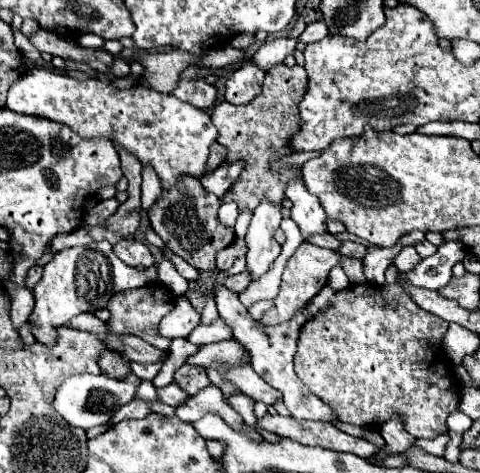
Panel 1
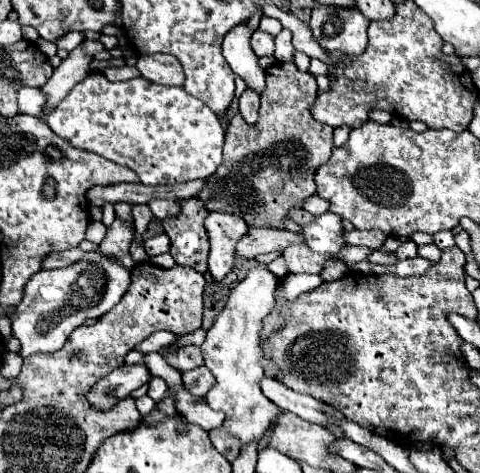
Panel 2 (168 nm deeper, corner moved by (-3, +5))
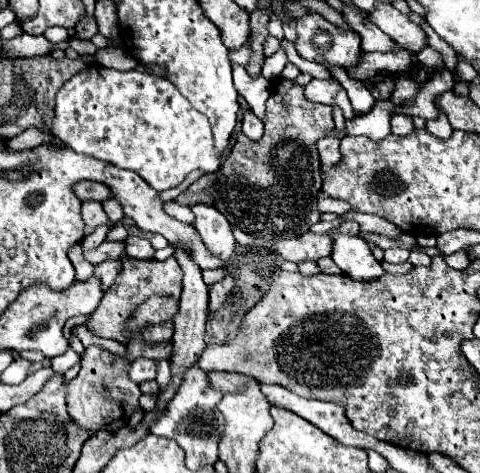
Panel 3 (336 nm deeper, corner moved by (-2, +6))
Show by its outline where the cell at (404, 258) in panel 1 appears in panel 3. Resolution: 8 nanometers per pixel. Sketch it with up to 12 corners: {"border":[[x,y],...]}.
{"border":[[390,248],[384,252],[384,262],[406,262],[410,250]]}

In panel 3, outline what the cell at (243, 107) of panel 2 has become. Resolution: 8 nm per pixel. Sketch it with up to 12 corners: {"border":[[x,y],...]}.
{"border":[[252,110],[244,112],[242,132],[250,140],[260,140],[264,124]]}

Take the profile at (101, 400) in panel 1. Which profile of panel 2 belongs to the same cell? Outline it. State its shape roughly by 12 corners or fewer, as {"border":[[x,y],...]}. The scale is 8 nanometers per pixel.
{"border":[[121,365],[81,397],[109,411],[151,379],[145,365]]}

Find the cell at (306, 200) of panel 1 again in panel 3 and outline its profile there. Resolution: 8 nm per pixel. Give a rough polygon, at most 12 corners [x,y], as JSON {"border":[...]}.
{"border":[[334,234],[332,260],[352,280],[386,274],[364,238]]}

